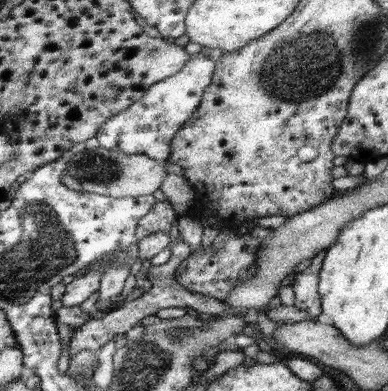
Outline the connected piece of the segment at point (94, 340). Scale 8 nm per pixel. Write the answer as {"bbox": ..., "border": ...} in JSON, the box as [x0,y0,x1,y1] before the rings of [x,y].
{"bbox":[68,235,229,359],"border":[[[181,235],[169,245],[169,249],[171,250],[171,258],[167,263],[149,267],[147,274],[150,275],[150,281],[153,283],[153,286],[148,292],[143,293],[140,297],[132,301],[124,302],[124,304],[110,308],[106,316],[100,319],[89,319],[74,331],[69,343],[68,357],[70,359],[78,351],[86,351],[86,349],[92,352],[99,352],[110,340],[114,339],[114,335],[120,335],[120,333],[130,331],[144,317],[155,315],[159,309],[166,309],[166,307],[190,307],[190,309],[195,309],[204,317],[229,311],[229,305],[223,301],[214,299],[213,297],[204,297],[200,294],[190,293],[175,279],[176,268],[190,255],[190,245],[184,241]]]}

